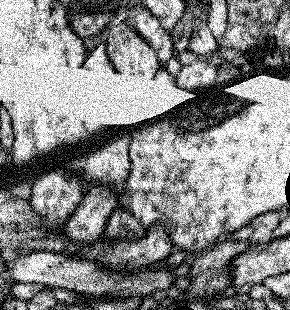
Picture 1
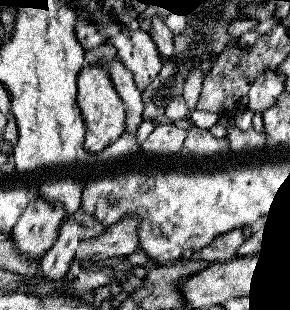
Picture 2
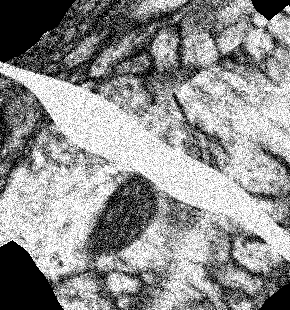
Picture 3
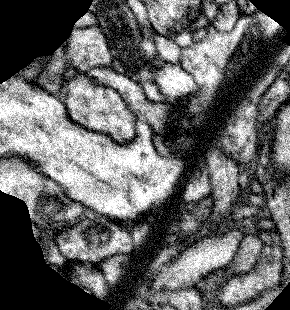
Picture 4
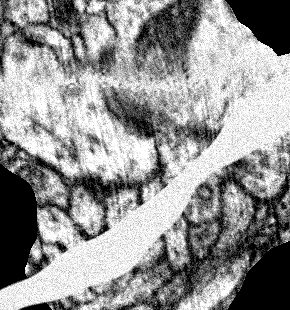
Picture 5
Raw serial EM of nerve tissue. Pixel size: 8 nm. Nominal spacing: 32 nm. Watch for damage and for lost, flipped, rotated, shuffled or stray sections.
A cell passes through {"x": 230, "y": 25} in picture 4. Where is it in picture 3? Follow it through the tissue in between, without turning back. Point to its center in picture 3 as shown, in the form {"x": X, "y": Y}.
{"x": 116, "y": 283}

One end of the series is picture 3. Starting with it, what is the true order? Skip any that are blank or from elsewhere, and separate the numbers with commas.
3, 1, 2, 5, 4

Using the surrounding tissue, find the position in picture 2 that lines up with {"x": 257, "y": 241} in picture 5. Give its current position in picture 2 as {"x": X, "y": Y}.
{"x": 112, "y": 274}

